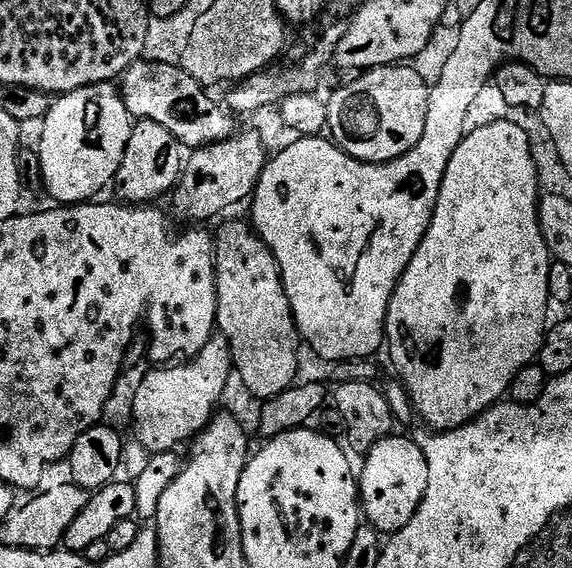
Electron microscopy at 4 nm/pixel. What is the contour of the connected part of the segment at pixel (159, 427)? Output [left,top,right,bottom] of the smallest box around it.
[133,337,232,453]

